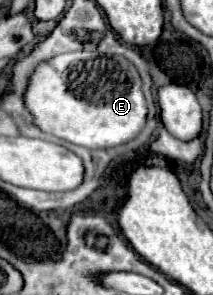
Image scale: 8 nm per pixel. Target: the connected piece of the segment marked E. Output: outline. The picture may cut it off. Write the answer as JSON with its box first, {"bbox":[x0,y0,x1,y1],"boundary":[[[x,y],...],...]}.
{"bbox":[24,50,148,148],"boundary":[[[74,50],[34,66],[24,92],[24,106],[46,134],[86,148],[112,148],[138,136],[146,124],[148,108],[140,86],[140,76],[126,58]]]}

